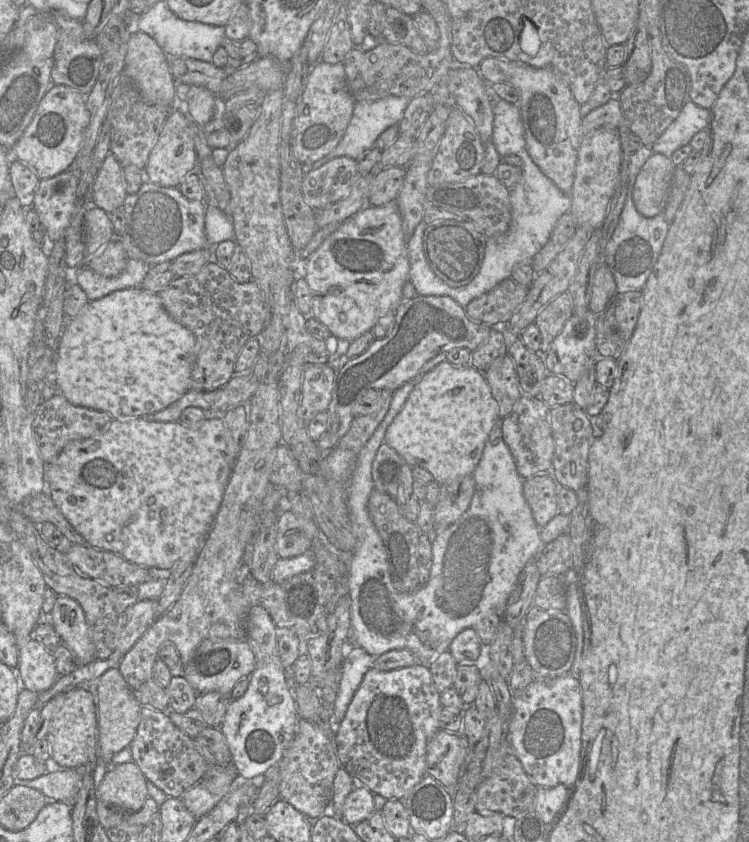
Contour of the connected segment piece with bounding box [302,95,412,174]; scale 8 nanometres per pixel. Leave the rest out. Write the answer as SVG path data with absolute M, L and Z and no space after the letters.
M387 96L376 101L356 102L350 123L345 134L336 148L322 159L303 165L303 174L318 169L333 158L347 156L357 160L357 158L366 150L375 147L378 137L390 126L399 124L403 118L404 112L412 98L404 96Z

